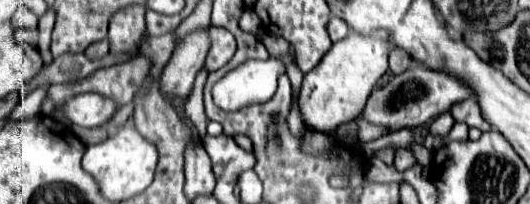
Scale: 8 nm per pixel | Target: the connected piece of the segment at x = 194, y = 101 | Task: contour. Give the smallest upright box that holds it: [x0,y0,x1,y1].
[185,70,209,138]

